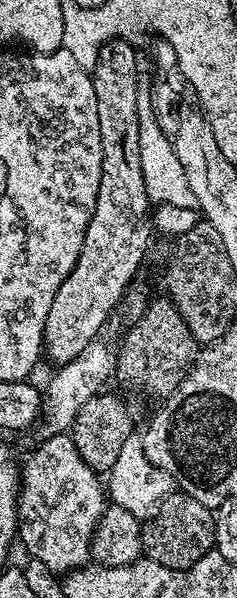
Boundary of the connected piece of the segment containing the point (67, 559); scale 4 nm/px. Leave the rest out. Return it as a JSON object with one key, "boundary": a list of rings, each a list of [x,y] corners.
{"boundary":[[[69,434],[47,435],[41,440],[43,443],[35,449],[27,461],[26,467],[20,471],[20,486],[18,488],[18,530],[17,538],[22,539],[26,546],[27,556],[48,565],[48,569],[55,573],[69,573],[77,571],[91,562],[90,539],[94,536],[96,525],[100,521],[102,512],[108,506],[108,495],[104,490],[104,483],[100,480],[99,472],[94,471],[76,453],[76,445]]]}

